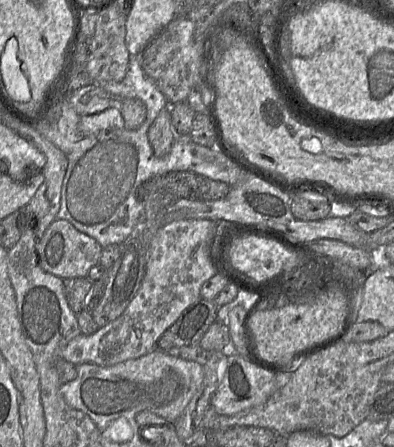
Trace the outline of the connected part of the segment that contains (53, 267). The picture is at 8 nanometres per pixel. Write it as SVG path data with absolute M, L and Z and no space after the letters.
M55 219L46 229L37 244L37 255L41 268L62 279L86 278L89 270L99 264L101 245L90 236L77 230L63 219Z

